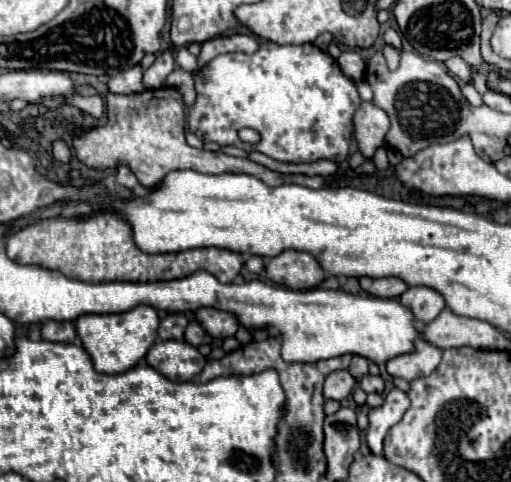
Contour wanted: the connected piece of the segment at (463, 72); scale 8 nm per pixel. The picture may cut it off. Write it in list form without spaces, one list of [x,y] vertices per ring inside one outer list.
[[[449,58],[449,62],[443,62],[443,64],[445,64],[447,70],[449,70],[451,74],[455,74],[457,78],[461,78],[461,80],[465,80],[465,82],[471,80],[471,72],[469,72],[469,66],[467,66],[465,60],[461,60],[461,58]]]

